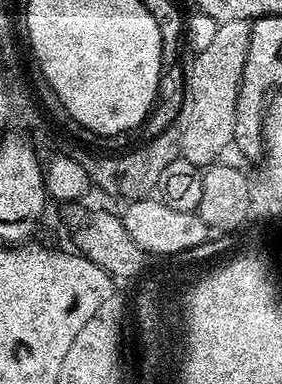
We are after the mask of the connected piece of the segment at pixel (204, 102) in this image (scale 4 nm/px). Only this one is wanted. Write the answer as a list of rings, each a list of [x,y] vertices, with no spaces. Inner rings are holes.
[[[245,19],[220,23],[216,29],[216,38],[212,40],[211,44],[202,51],[197,52],[190,64],[188,62],[185,64],[180,106],[176,121],[182,127],[182,158],[187,159],[192,165],[196,165],[200,169],[217,164],[221,160],[218,158],[226,150],[231,150],[234,142],[236,101],[238,100],[238,90],[242,84],[244,61],[248,57],[250,26],[251,24]]]

